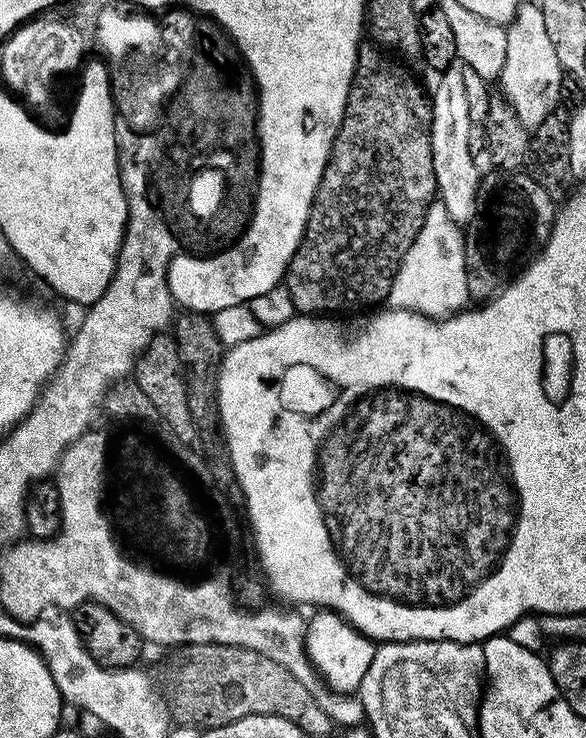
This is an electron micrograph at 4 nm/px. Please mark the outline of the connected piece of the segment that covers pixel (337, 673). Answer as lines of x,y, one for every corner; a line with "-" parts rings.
320,610
315,614
317,616
309,619
304,629
304,645
310,662
330,689
345,694
355,693
366,670
370,670
370,662
374,662
377,641
369,640
337,612

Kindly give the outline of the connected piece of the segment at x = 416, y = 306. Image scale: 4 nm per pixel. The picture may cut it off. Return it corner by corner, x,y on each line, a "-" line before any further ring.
434,202
422,222
422,230
418,230
396,272
387,298
391,307
405,308
429,318
443,318
461,311
469,303
468,275
464,264
466,240
463,235
460,237
460,232
461,225
450,218
446,206

